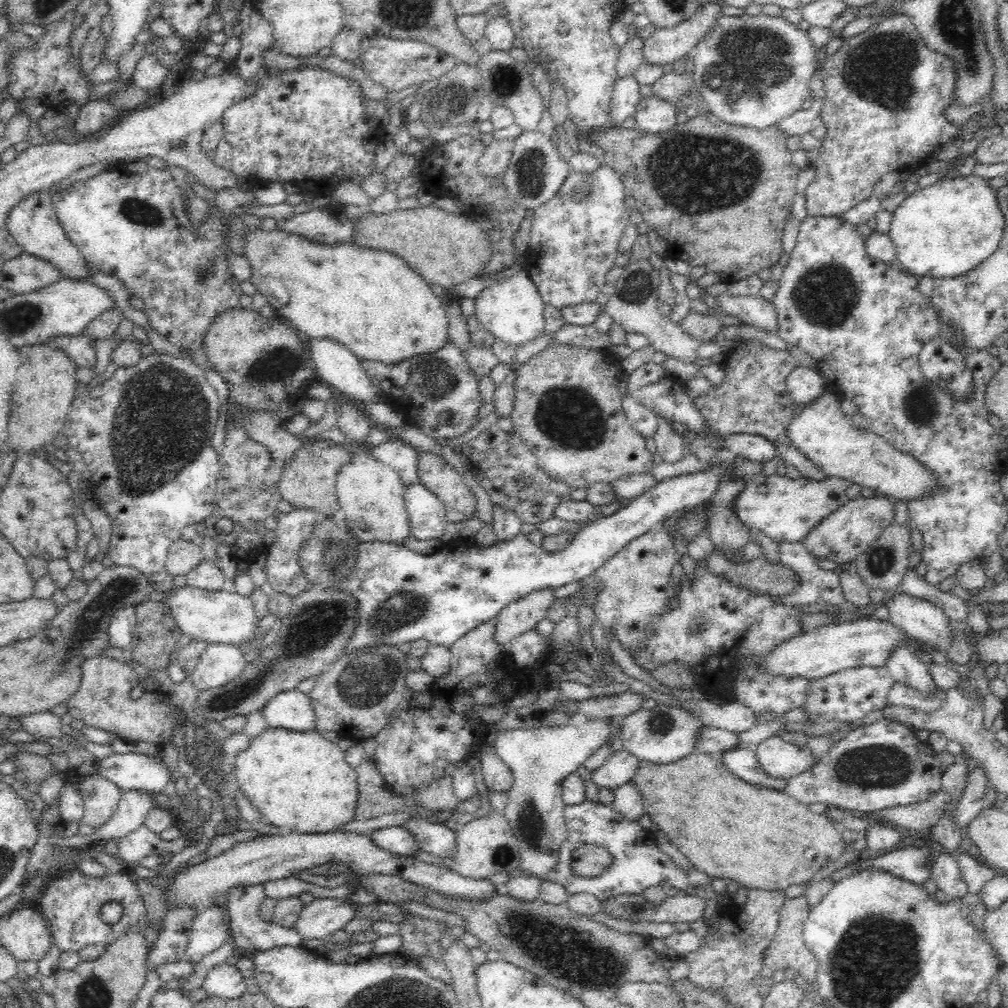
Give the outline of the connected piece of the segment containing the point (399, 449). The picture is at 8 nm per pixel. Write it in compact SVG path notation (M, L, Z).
M390 437L388 442L367 447L367 449L368 453L376 460L396 471L402 484L406 485L406 487L419 482L416 466L420 450L416 447Z

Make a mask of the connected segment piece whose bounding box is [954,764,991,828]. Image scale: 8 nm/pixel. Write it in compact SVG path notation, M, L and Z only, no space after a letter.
M976 765L967 776L967 785L963 789L963 795L958 800L958 806L954 810L954 821L962 828L972 822L981 810L986 808L986 790L991 788L990 781L982 765Z

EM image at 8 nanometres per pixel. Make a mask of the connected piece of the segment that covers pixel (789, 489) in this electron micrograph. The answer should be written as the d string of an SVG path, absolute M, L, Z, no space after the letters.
M760 474L746 484L747 488L735 502L736 517L748 527L760 529L776 542L798 542L828 515L848 502L846 490L851 482L826 475L820 480L806 477L792 479L786 475Z

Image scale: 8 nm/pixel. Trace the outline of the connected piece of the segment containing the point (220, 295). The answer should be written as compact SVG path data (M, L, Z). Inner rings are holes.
M140 160L124 161L116 164L109 164L109 168L104 172L99 173L97 176L89 178L87 180L79 180L74 182L66 189L62 189L56 194L50 196L52 199L52 205L56 209L56 215L58 215L58 221L60 225L66 231L66 235L70 237L70 241L78 247L82 256L88 261L90 267L97 268L100 272L108 276L118 278L122 284L124 284L129 295L142 298L144 302L143 312L148 318L148 326L152 330L156 330L162 338L166 338L170 344L175 344L178 347L187 349L188 351L200 352L204 344L204 336L206 330L210 328L210 324L223 310L238 307L238 299L246 291L243 284L239 279L232 275L230 266L228 266L228 251L226 251L226 236L224 236L224 230L230 232L230 248L232 248L232 254L236 256L242 256L244 254L244 236L248 232L248 226L244 223L244 220L234 213L222 216L222 214L216 209L206 213L202 219L202 224L196 229L190 223L190 217L188 216L188 204L186 204L186 197L182 195L182 190L172 178L172 175L165 169L151 168L146 163Z

